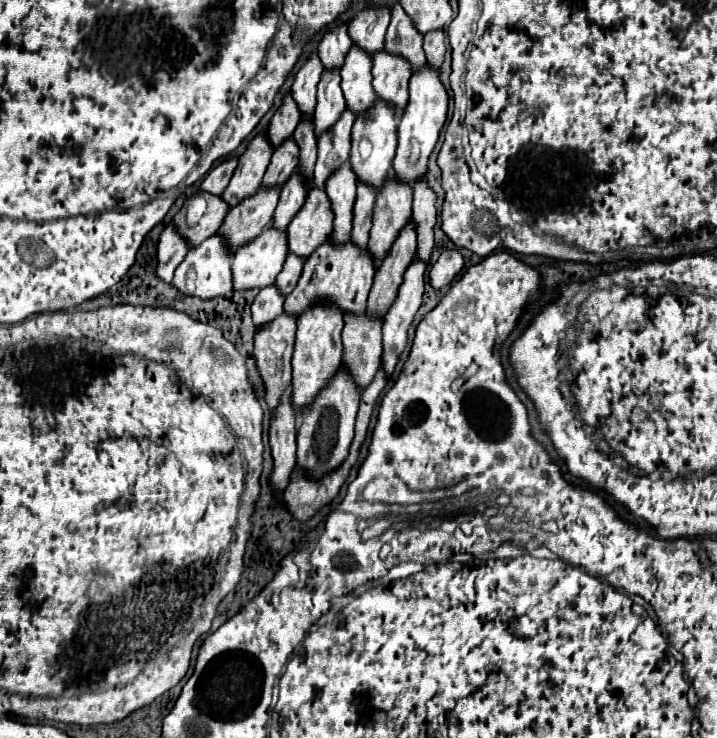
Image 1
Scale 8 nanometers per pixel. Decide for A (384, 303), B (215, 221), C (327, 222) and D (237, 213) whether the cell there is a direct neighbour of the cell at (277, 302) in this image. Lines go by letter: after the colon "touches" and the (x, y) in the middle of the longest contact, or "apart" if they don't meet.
A: apart
B: apart
C: apart
D: apart

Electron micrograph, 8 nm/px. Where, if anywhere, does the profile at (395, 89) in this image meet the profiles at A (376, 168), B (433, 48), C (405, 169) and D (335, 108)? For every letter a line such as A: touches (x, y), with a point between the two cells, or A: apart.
A: touches (389, 103)
B: apart
C: touches (408, 94)
D: apart

